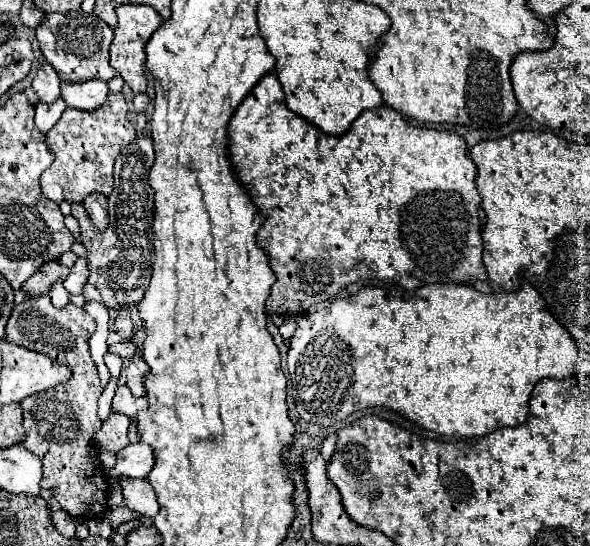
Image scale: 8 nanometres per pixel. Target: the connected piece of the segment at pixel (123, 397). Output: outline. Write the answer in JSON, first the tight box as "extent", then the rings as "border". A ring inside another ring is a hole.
{"extent":[112,384,148,422],"border":[[[124,384],[118,386],[116,396],[112,400],[112,410],[114,412],[126,414],[130,418],[130,422],[134,422],[138,410],[142,410],[142,408],[148,408],[148,400],[144,396],[142,398],[136,398],[136,396],[132,396],[132,392]]]}

